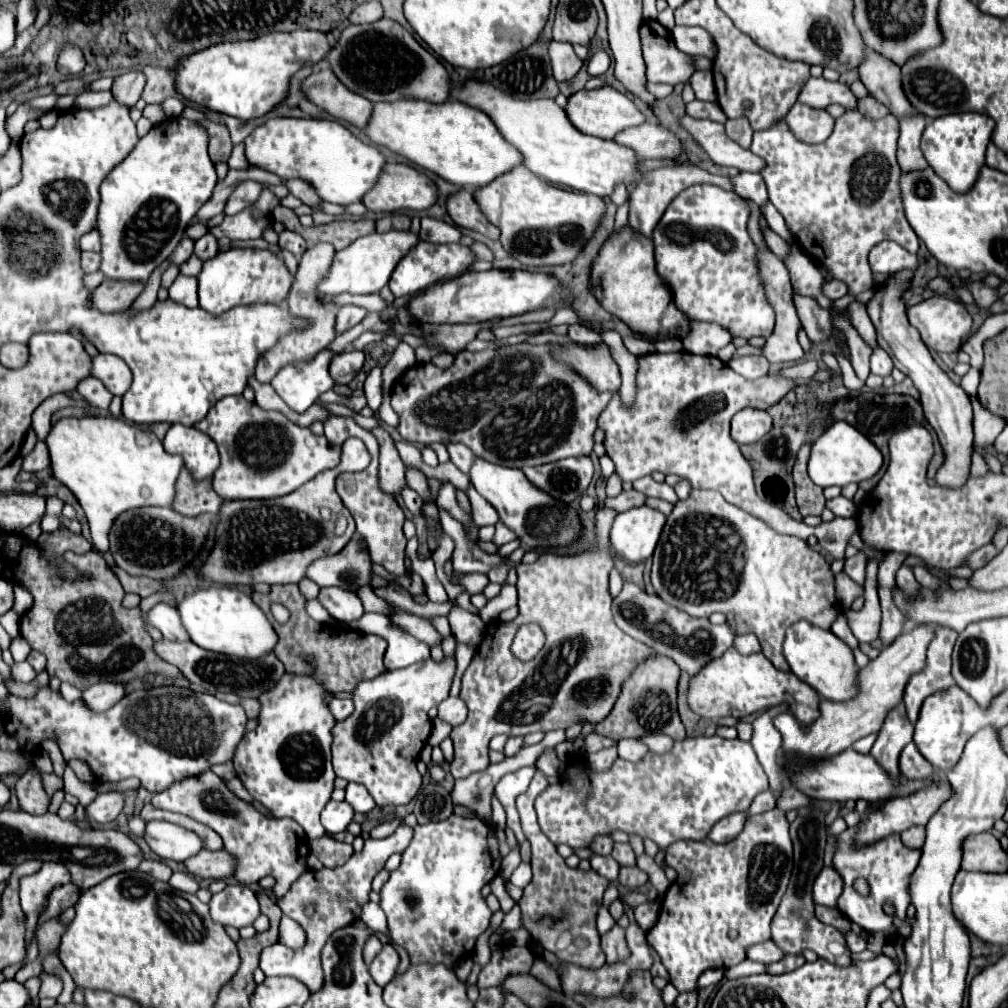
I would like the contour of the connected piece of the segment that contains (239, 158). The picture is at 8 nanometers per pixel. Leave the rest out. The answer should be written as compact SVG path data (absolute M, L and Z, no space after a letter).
M238 144L238 146L232 150L232 154L230 154L230 158L228 158L228 166L234 168L234 170L246 170L246 168L248 168L248 162L246 162L246 158L244 158L244 146L242 146L242 144Z

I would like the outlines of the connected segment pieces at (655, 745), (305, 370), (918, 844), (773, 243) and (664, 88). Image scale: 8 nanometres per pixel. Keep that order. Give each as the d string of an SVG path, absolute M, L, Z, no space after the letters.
M650 734L650 736L644 736L644 738L640 738L648 748L650 748L650 752L654 752L654 754L666 754L666 752L670 752L672 750L672 744L674 744L674 740L672 738L668 738L668 736L664 736L664 734Z
M324 350L316 354L308 364L288 364L272 380L278 396L296 412L306 412L320 394L334 390L336 382L332 380L328 366L336 352Z
M910 828L908 832L904 832L904 836L900 836L904 846L920 850L924 846L924 828Z
M767 228L763 232L765 241L771 251L781 260L784 261L785 258L790 253L790 248L787 243L780 238L775 232L770 228Z
M648 82L646 88L648 88L648 92L650 92L654 98L666 98L666 96L672 92L672 86L668 86L668 84L654 84L654 82Z

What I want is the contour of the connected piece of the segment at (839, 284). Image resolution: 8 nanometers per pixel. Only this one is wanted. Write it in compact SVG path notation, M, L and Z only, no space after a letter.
M832 280L832 282L824 282L824 290L828 298L839 299L847 295L848 286L842 280Z

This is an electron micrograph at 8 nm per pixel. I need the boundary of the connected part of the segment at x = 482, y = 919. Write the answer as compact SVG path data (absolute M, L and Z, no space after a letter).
M450 816L444 822L414 828L414 838L404 850L400 866L390 872L388 882L380 890L380 908L388 918L388 936L408 952L410 964L426 962L452 968L460 958L470 956L478 936L488 928L492 918L492 910L482 896L482 886L500 872L500 860L494 828L480 824L480 820Z

